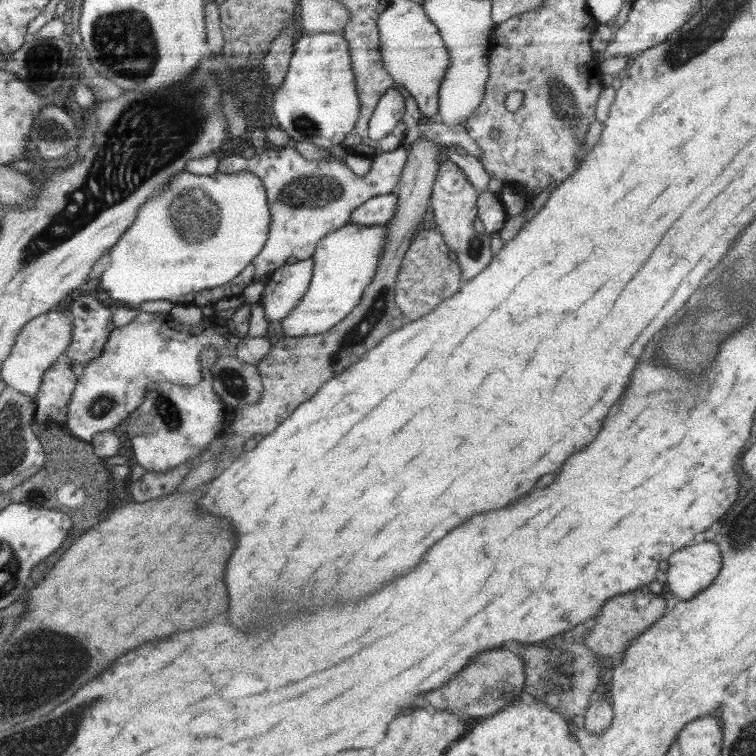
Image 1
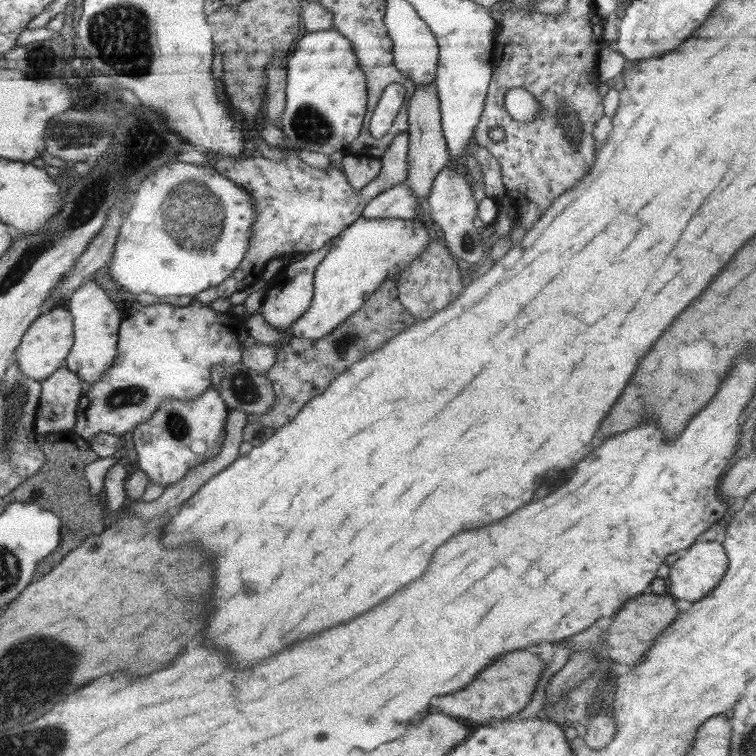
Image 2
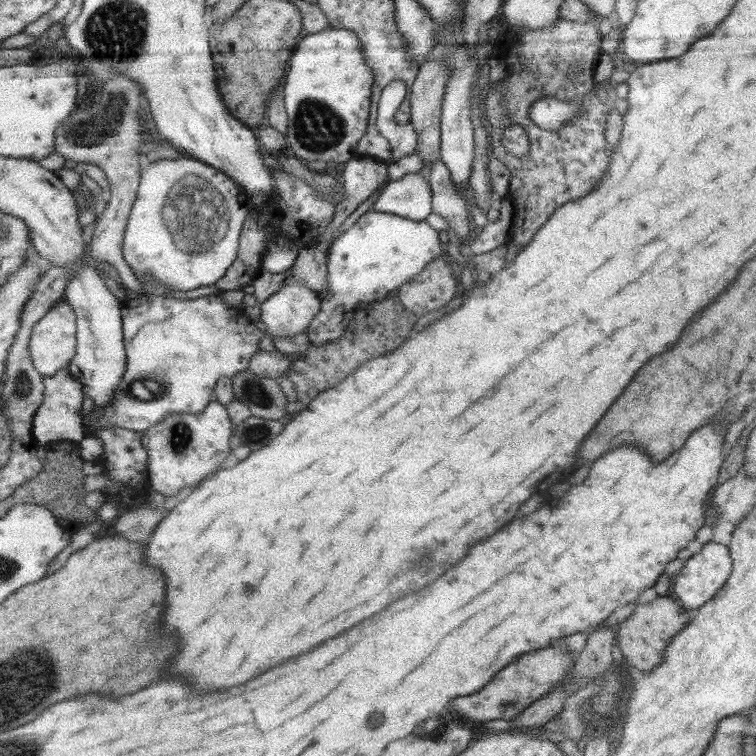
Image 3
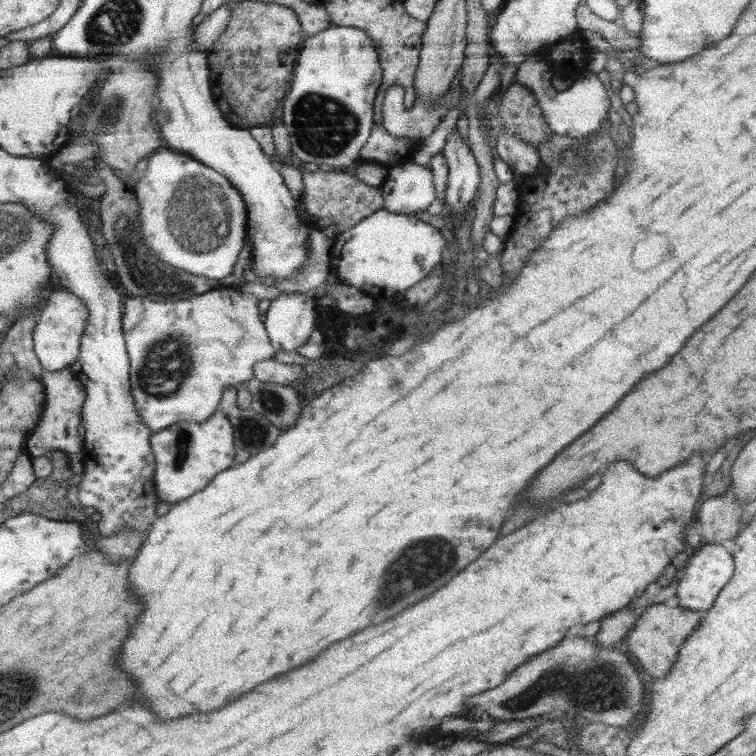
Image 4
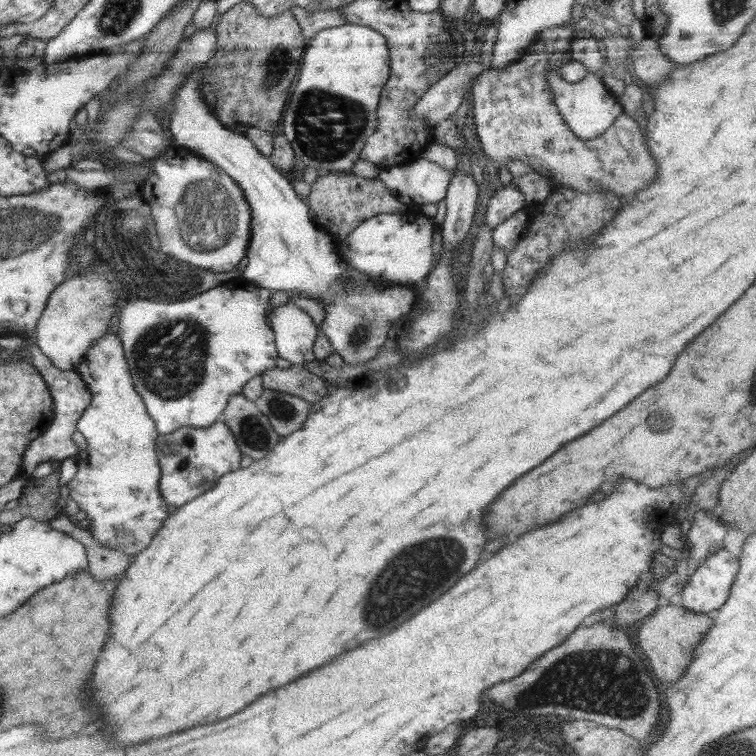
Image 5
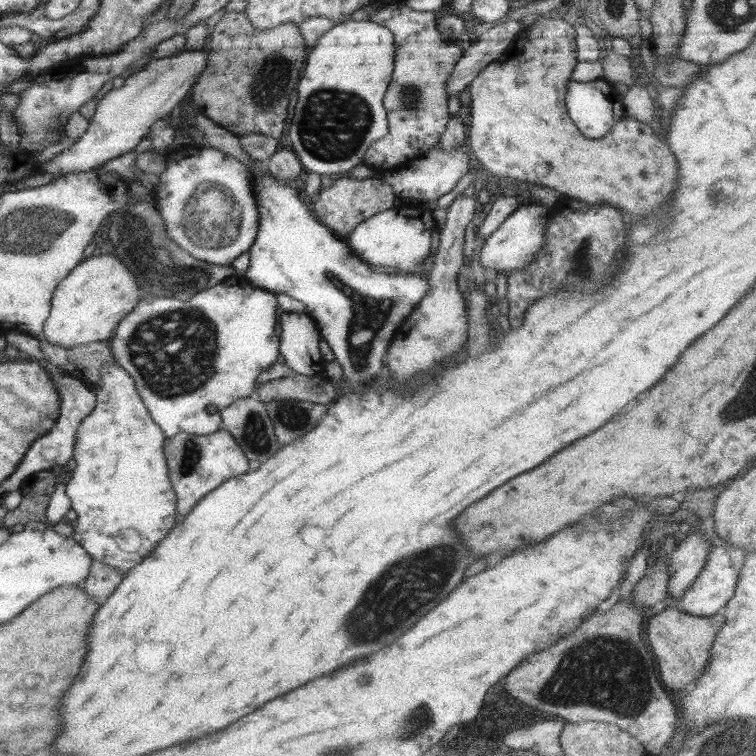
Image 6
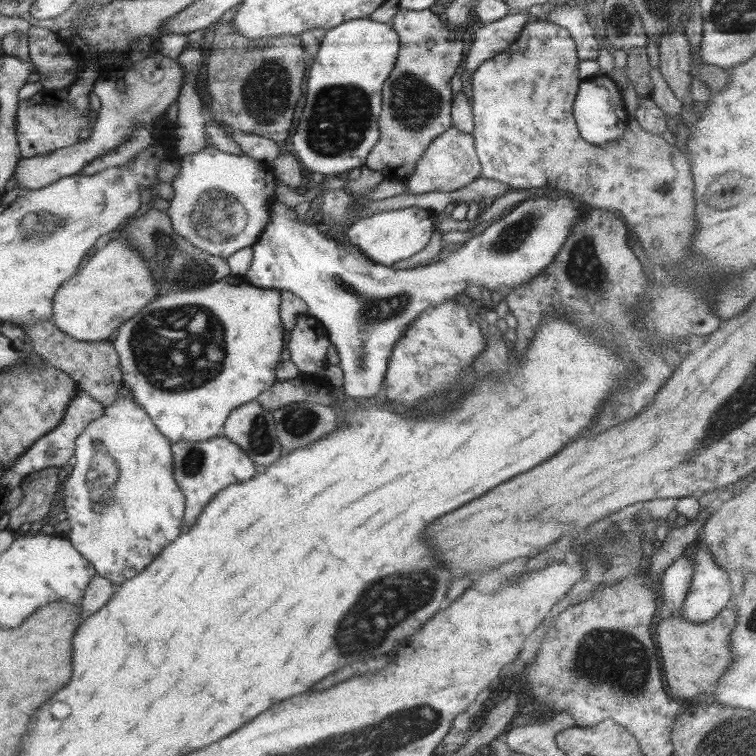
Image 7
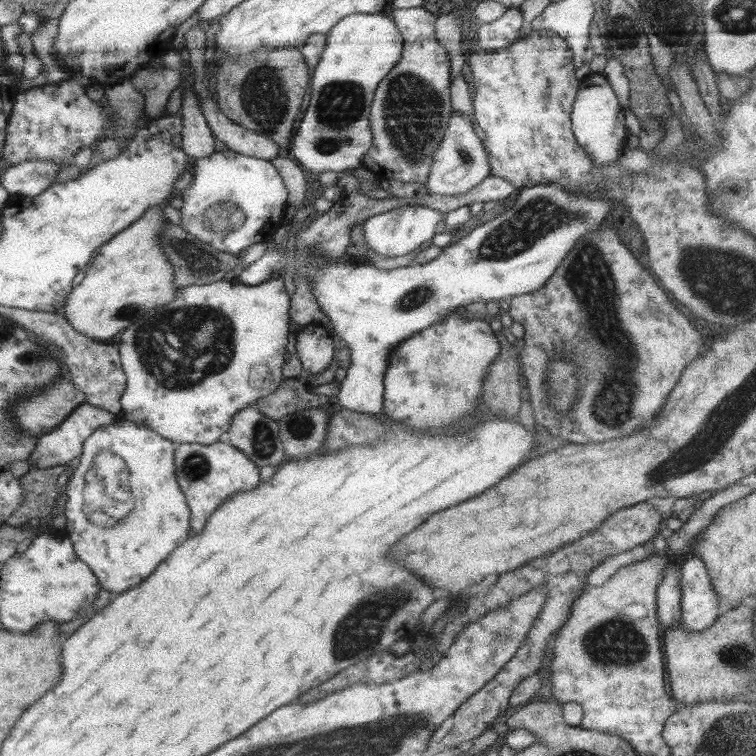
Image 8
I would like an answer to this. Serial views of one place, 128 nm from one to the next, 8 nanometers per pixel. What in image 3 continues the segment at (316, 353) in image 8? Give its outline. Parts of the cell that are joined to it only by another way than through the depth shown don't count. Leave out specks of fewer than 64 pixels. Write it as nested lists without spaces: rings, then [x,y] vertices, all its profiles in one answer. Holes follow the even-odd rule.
[[[295,278],[260,304],[260,318],[269,336],[296,336],[306,332],[320,307],[319,294]]]

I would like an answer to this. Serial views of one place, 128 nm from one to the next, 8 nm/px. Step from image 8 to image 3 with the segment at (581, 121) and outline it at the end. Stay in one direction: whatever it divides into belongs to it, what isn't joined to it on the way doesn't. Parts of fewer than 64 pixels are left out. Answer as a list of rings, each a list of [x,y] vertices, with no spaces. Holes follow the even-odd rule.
[[[540,97],[529,104],[527,117],[544,130],[560,130],[563,124],[578,115],[576,111],[581,104],[580,99],[568,102],[556,97]]]

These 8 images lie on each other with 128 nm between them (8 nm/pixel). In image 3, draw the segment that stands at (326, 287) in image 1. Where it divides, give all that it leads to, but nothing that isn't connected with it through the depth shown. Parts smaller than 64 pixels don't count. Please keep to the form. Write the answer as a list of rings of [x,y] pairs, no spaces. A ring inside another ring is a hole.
[[[365,212],[327,248],[327,288],[321,290],[320,310],[306,329],[311,344],[320,346],[340,338],[358,307],[384,300],[389,292],[418,276],[429,261],[443,255],[443,249],[446,245],[438,238],[438,231],[425,220]]]

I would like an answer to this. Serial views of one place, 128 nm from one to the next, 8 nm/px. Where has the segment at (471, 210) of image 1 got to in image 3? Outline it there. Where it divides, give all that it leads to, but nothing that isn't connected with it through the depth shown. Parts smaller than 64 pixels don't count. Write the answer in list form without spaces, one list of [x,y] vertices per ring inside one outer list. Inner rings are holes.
[[[442,161],[433,162],[425,177],[432,194],[431,212],[442,216],[450,224],[462,244],[470,244],[474,233],[468,225],[469,211],[462,197],[464,192],[456,189],[449,168]]]

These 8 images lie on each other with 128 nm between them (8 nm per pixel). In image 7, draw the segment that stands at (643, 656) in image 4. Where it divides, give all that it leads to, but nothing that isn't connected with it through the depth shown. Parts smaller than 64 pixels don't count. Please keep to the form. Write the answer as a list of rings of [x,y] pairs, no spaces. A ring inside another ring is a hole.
[[[733,605],[726,606],[709,623],[696,624],[679,613],[662,616],[656,626],[657,649],[671,695],[698,701],[718,686],[717,682],[732,663],[731,634],[736,621],[737,608]]]

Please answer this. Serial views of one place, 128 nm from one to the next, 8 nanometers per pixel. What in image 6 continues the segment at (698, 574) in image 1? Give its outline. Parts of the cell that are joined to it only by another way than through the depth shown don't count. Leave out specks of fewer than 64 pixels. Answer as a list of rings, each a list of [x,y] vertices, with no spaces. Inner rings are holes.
[[[714,547],[710,550],[706,564],[700,574],[680,597],[680,609],[692,616],[709,617],[723,610],[734,597],[739,574],[731,564],[731,554],[724,548]]]

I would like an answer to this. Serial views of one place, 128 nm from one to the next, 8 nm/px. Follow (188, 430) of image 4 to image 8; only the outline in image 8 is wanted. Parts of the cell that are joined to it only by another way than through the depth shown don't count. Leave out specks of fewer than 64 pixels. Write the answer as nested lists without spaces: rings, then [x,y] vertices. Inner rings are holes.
[[[218,441],[208,446],[204,446],[202,443],[179,444],[175,449],[174,462],[177,483],[185,493],[187,505],[191,510],[190,528],[196,534],[202,533],[208,517],[233,494],[236,494],[239,490],[254,490],[260,484],[260,467],[243,452],[240,452],[239,448],[230,443]]]

